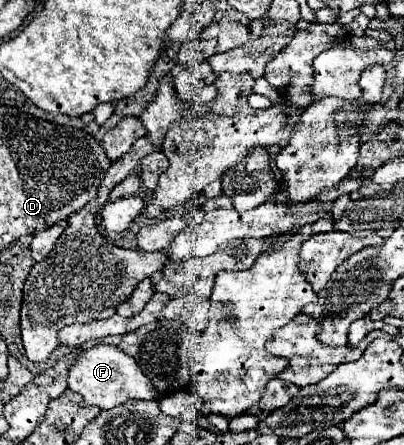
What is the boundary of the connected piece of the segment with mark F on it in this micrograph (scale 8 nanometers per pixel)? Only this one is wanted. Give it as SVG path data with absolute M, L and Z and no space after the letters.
M98 343L92 349L84 351L78 363L68 373L68 389L82 395L82 405L112 409L130 399L158 399L160 395L152 389L150 379L140 371L132 355L116 345Z

